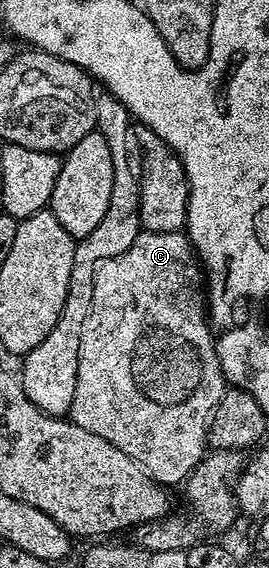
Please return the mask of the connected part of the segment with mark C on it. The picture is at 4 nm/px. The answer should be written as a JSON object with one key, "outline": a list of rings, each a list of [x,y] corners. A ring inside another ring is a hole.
{"outline":[[[140,231],[139,237],[135,239],[133,246],[129,246],[129,250],[125,250],[125,254],[117,254],[117,258],[105,258],[95,267],[93,306],[89,310],[89,318],[85,318],[85,330],[81,330],[81,350],[77,358],[77,390],[74,391],[73,406],[69,413],[71,423],[81,426],[81,430],[89,430],[89,434],[97,434],[97,438],[105,438],[105,442],[113,442],[113,446],[117,446],[121,454],[129,454],[129,458],[140,464],[158,484],[182,485],[208,451],[207,431],[224,391],[223,371],[209,323],[205,280],[191,241],[183,232]]]}

